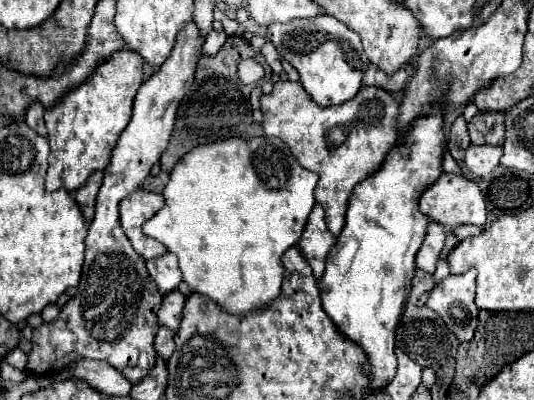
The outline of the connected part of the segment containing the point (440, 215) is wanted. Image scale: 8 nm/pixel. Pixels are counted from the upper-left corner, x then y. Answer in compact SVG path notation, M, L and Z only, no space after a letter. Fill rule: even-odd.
M443 173L419 199L419 207L421 211L445 225L445 227L455 227L455 225L463 225L463 223L473 223L473 225L483 225L485 217L487 217L487 209L485 209L485 197L479 189L479 185L463 175L451 175L451 173Z

